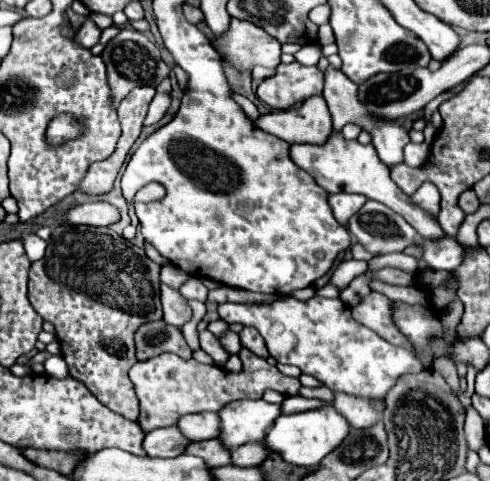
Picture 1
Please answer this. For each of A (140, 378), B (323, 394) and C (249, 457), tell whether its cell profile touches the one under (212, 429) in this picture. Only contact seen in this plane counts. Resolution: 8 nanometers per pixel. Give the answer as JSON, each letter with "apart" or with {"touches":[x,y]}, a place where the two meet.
{"A":{"touches":[194,413]},"B":"apart","C":"apart"}

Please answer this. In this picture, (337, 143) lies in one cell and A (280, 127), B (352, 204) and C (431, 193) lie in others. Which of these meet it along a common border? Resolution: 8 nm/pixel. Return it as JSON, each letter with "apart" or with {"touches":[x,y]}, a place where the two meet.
{"A":{"touches":[313,143]},"B":{"touches":[350,192]},"C":{"touches":[421,208]}}

